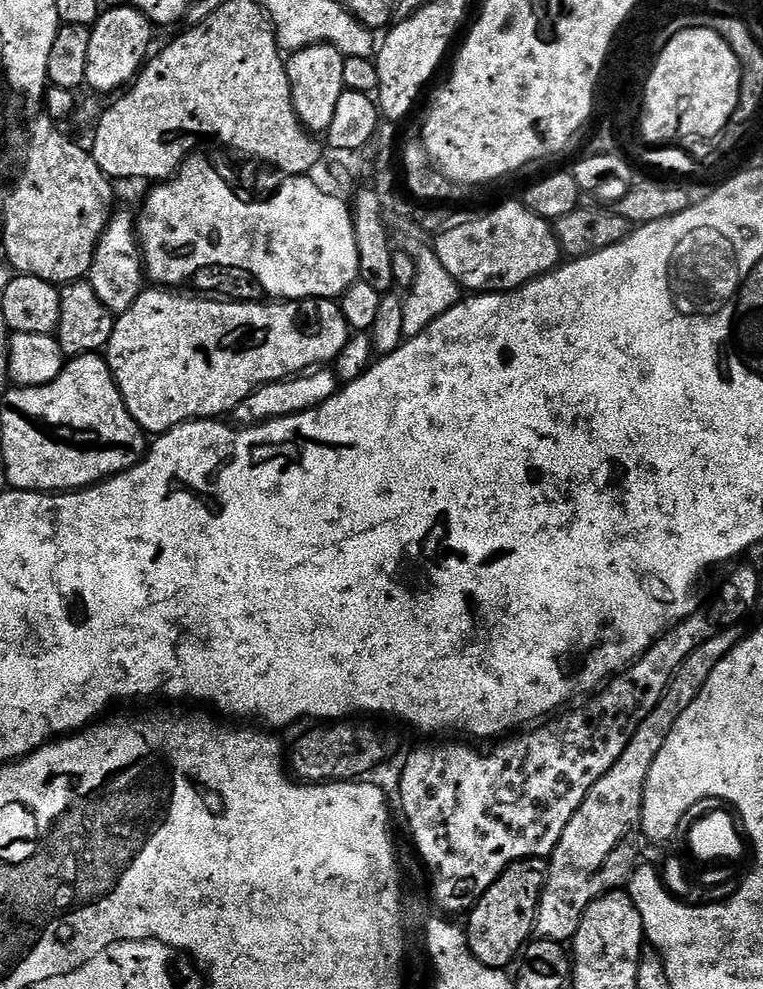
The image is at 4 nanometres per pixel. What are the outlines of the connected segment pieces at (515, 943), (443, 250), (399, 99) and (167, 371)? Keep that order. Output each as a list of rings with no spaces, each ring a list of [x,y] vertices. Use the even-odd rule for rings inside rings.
[[[543,859],[519,860],[497,878],[478,898],[478,902],[467,913],[466,931],[468,948],[482,962],[491,968],[507,969],[512,959],[523,953],[533,939],[536,927],[536,911],[546,879],[546,864]]]
[[[522,202],[500,204],[493,212],[488,212],[485,216],[476,216],[473,220],[465,219],[458,226],[439,233],[435,240],[434,247],[442,266],[450,270],[453,278],[460,283],[461,289],[471,290],[476,294],[511,292],[512,289],[521,288],[531,280],[540,279],[548,272],[555,272],[562,260],[555,227],[538,214],[531,212]]]
[[[429,6],[420,8],[412,16],[403,17],[399,21],[401,24],[397,23],[387,33],[389,36],[385,38],[384,45],[381,48],[379,45],[374,56],[380,83],[378,107],[385,121],[400,120],[411,114],[420,91],[431,82],[436,67],[443,62],[444,55],[447,54],[463,20],[464,12],[460,8]]]
[[[145,290],[140,297],[130,306],[130,310],[116,316],[114,334],[110,338],[106,349],[108,369],[120,388],[122,398],[130,410],[133,418],[140,423],[141,428],[148,434],[159,434],[176,428],[179,424],[187,424],[189,420],[207,420],[220,418],[231,414],[242,402],[242,398],[249,396],[256,388],[269,384],[275,380],[287,380],[293,376],[307,373],[309,370],[319,369],[321,366],[331,365],[342,354],[342,346],[346,346],[350,329],[346,318],[342,314],[336,300],[290,300],[287,302],[237,302],[235,300],[221,300],[219,298],[205,298],[200,294],[184,294],[179,296],[176,290]]]

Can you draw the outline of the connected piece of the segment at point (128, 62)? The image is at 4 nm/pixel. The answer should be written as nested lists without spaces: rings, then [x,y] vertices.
[[[121,6],[112,8],[109,12],[108,9],[101,11],[100,17],[90,29],[90,50],[86,57],[84,84],[96,92],[112,92],[111,94],[119,93],[125,86],[131,85],[149,59],[148,47],[152,44],[152,31],[152,21],[137,8]]]

